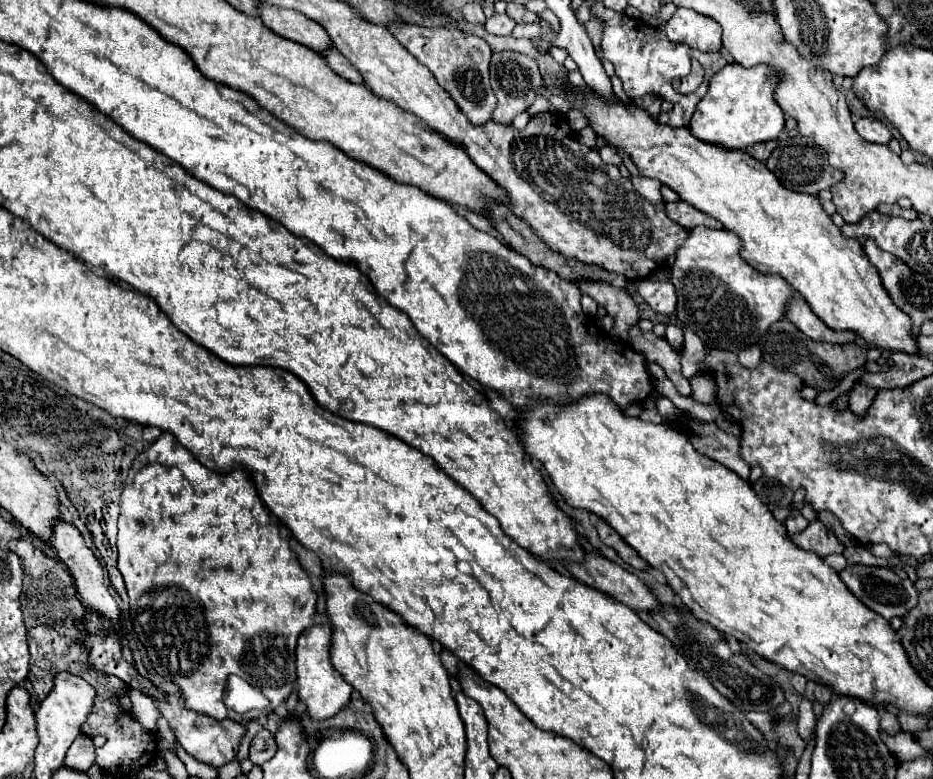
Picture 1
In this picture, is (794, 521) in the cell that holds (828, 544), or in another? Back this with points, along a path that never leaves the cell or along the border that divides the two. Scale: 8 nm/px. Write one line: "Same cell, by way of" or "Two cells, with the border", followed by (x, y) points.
Two cells, with the border (790, 536), (805, 532), (810, 522)

